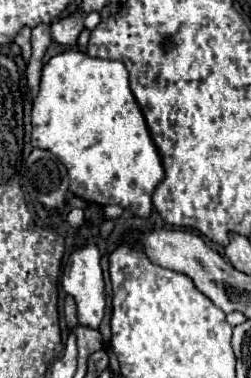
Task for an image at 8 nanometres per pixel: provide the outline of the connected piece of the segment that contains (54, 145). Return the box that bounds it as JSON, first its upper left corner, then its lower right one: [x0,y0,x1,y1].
[31,50,163,216]

